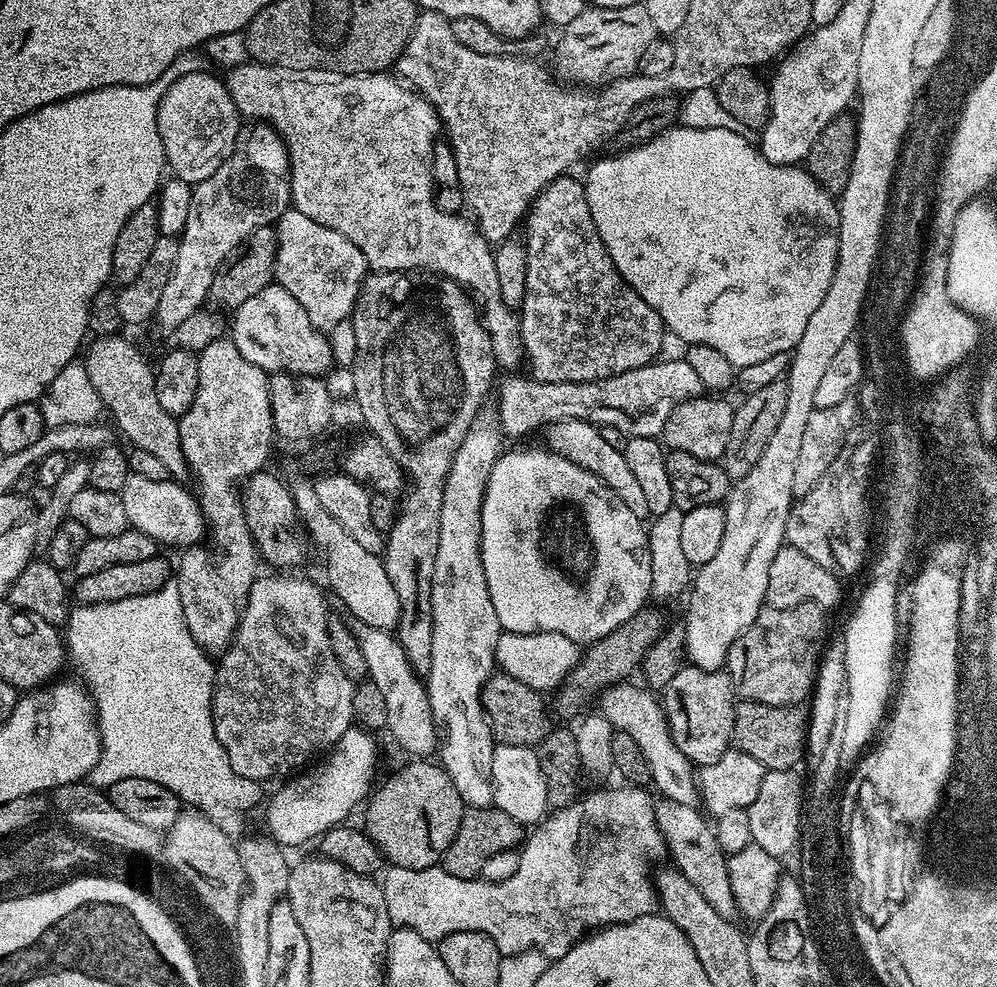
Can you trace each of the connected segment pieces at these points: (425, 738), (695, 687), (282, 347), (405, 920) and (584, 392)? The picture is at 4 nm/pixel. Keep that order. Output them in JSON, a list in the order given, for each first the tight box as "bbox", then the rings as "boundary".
[{"bbox":[350,622,438,757],"boundary":[[[359,622],[353,623],[350,629],[362,650],[362,658],[366,658],[367,679],[378,686],[378,690],[382,690],[382,698],[386,698],[387,731],[392,731],[393,738],[409,752],[409,757],[431,757],[438,748],[438,721],[432,716],[425,681],[412,667],[408,655],[391,631],[375,629]]]},{"bbox":[662,666,737,766],"boundary":[[[685,666],[670,678],[662,690],[664,716],[668,719],[670,734],[693,765],[703,766],[718,762],[733,743],[732,731],[736,717],[737,693],[727,671],[707,672],[695,666]]]},{"bbox":[230,282,332,377],"boundary":[[[275,282],[258,290],[258,294],[254,294],[254,298],[246,298],[246,302],[242,302],[242,306],[234,309],[233,316],[236,317],[232,320],[232,333],[230,333],[232,343],[238,346],[242,358],[246,358],[246,362],[254,362],[254,366],[258,366],[263,372],[269,374],[292,372],[295,376],[323,377],[324,371],[332,364],[332,344],[328,341],[329,337],[312,325],[306,310],[302,310],[298,298],[294,298],[294,294],[290,294]]]},{"bbox":[382,786,665,961],"boundary":[[[640,786],[628,787],[632,788],[592,792],[585,800],[577,799],[567,806],[557,807],[556,813],[553,811],[545,815],[523,841],[518,874],[505,880],[458,878],[449,874],[443,866],[389,867],[383,873],[382,887],[386,910],[393,925],[414,930],[422,934],[424,940],[433,942],[452,932],[485,932],[494,946],[498,946],[501,957],[535,950],[553,961],[565,956],[589,930],[653,915],[658,904],[650,872],[648,876],[648,863],[665,855],[664,836],[656,824],[653,793],[636,788]]]},{"bbox":[499,359,705,438],"boundary":[[[664,359],[594,382],[538,382],[527,375],[509,375],[512,377],[500,388],[499,427],[505,437],[524,436],[535,428],[543,429],[563,420],[581,420],[599,429],[617,428],[629,438],[659,437],[673,410],[705,391],[704,383],[687,359]]]}]

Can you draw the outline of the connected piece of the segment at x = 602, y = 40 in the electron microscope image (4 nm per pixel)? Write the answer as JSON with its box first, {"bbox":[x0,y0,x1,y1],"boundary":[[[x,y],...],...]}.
{"bbox":[555,2,658,90],"boundary":[[[640,2],[621,8],[585,7],[583,12],[562,28],[562,34],[564,37],[556,48],[557,74],[555,72],[555,75],[569,85],[583,86],[589,90],[599,89],[610,82],[621,80],[624,76],[633,75],[645,63],[649,49],[652,48],[658,36],[654,22],[650,22],[650,14],[646,14],[643,3]]]}

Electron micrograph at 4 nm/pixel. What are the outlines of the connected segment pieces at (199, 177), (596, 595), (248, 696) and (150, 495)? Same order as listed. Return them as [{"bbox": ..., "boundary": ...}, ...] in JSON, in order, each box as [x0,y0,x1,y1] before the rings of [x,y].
[{"bbox":[158,71,242,186],"boundary":[[[190,71],[186,77],[178,78],[160,100],[158,106],[158,130],[164,147],[164,158],[171,175],[177,180],[185,180],[193,186],[210,178],[218,166],[232,152],[242,127],[240,111],[234,106],[234,98],[230,98],[227,83],[208,72]]]},{"bbox":[480,447,652,646],"boundary":[[[547,447],[541,448],[520,448],[517,452],[505,451],[494,462],[494,470],[490,470],[490,482],[486,486],[486,494],[482,502],[482,532],[483,538],[480,540],[480,553],[482,554],[484,573],[486,574],[486,586],[490,590],[490,602],[494,602],[494,614],[498,614],[498,622],[504,632],[514,632],[521,636],[530,634],[531,632],[557,632],[566,638],[573,640],[575,644],[581,646],[589,646],[597,640],[604,639],[611,631],[618,629],[622,626],[632,615],[634,615],[641,608],[649,603],[650,593],[652,590],[652,575],[650,574],[650,550],[648,549],[648,533],[641,517],[634,514],[634,510],[630,510],[630,506],[626,506],[626,502],[622,502],[622,498],[618,498],[618,494],[614,494],[612,488],[605,486],[604,482],[594,474],[590,474],[582,466],[578,466],[574,462],[570,462],[564,456],[560,456],[557,452],[549,450]]]},{"bbox":[212,574,354,782],"boundary":[[[294,574],[274,575],[278,576],[261,575],[250,586],[248,601],[245,604],[243,614],[241,614],[236,636],[233,638],[232,644],[219,657],[218,667],[216,668],[216,686],[212,690],[212,721],[214,722],[214,730],[218,734],[218,742],[222,742],[226,754],[230,758],[230,766],[234,766],[234,770],[238,774],[242,774],[242,778],[250,778],[251,780],[261,782],[272,780],[275,776],[284,778],[297,770],[303,769],[309,763],[307,760],[311,756],[317,755],[316,757],[319,757],[321,754],[327,753],[332,745],[339,742],[342,734],[346,734],[346,730],[353,727],[354,724],[352,715],[354,682],[342,670],[340,657],[337,656],[332,645],[332,639],[328,633],[330,623],[328,604],[324,601],[324,596],[320,593],[319,586],[311,584],[308,580],[299,580],[296,576],[290,576]]]},{"bbox":[120,475,206,550],"boundary":[[[129,475],[120,491],[122,506],[126,506],[126,518],[135,531],[154,538],[157,545],[173,544],[177,550],[185,550],[192,545],[199,545],[206,536],[206,523],[201,515],[197,497],[183,488],[183,483],[172,478],[155,480]]]}]

